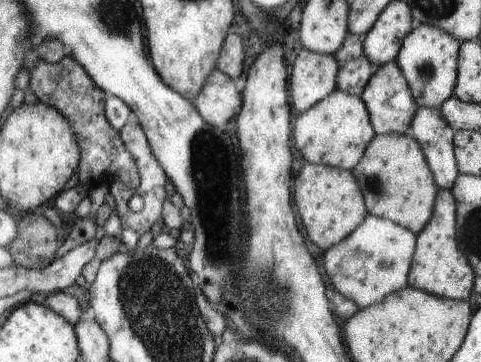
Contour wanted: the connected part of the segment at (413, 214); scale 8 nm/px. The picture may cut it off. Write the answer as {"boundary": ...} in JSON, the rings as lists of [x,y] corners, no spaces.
{"boundary":[[[375,134],[352,171],[370,215],[393,220],[416,234],[422,232],[430,222],[440,188],[435,182],[426,154],[420,152],[420,144],[410,134]]]}

